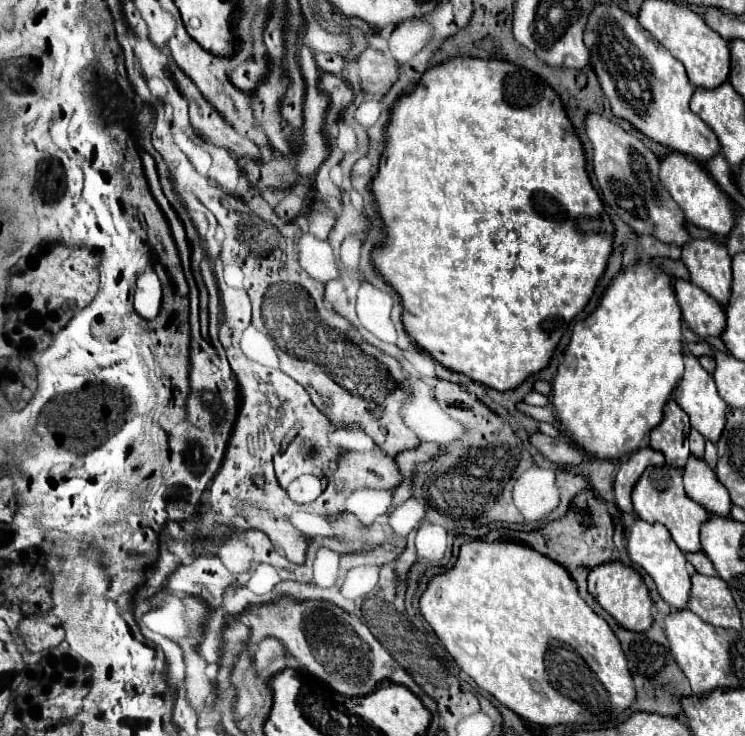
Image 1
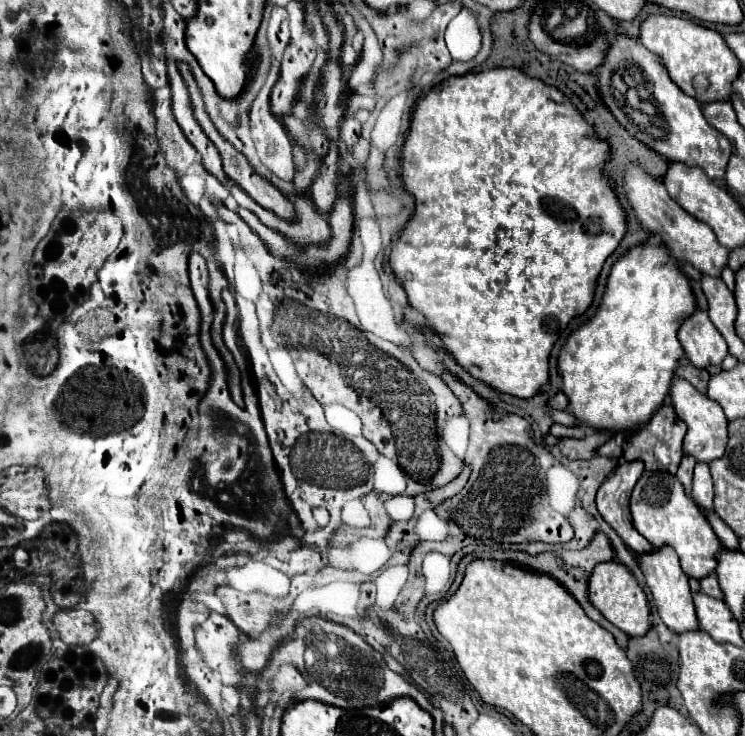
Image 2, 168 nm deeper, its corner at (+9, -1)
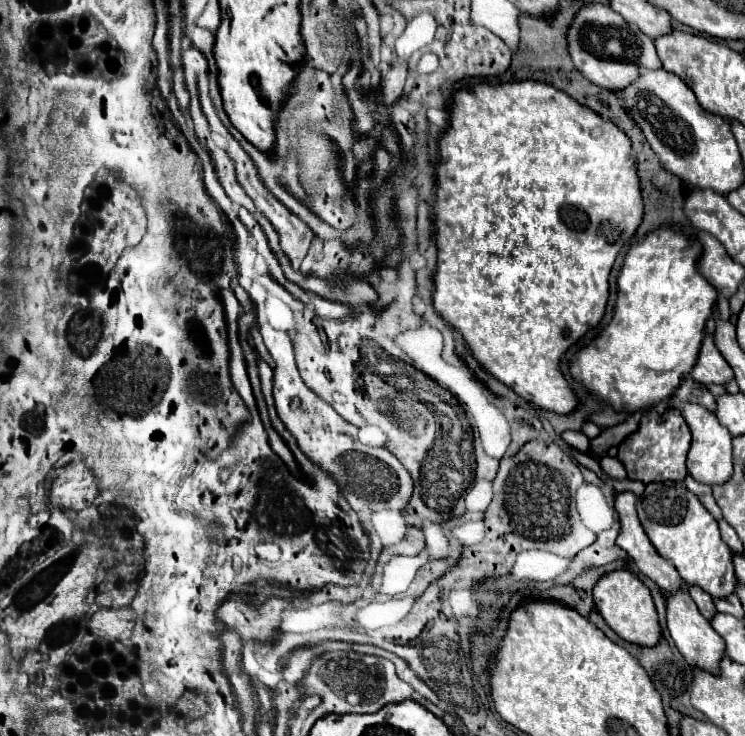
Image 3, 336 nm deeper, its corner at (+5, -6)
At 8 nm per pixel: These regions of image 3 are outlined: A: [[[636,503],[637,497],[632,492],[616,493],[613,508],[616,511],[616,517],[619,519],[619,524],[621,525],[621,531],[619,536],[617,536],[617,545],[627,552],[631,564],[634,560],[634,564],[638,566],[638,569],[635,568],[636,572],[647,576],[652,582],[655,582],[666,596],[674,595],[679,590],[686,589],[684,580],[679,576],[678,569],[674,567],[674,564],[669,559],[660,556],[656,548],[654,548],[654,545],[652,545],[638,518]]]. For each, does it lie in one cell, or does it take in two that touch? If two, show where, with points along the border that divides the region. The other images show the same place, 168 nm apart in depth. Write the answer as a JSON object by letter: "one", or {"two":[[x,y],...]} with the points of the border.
{"A":"one"}

